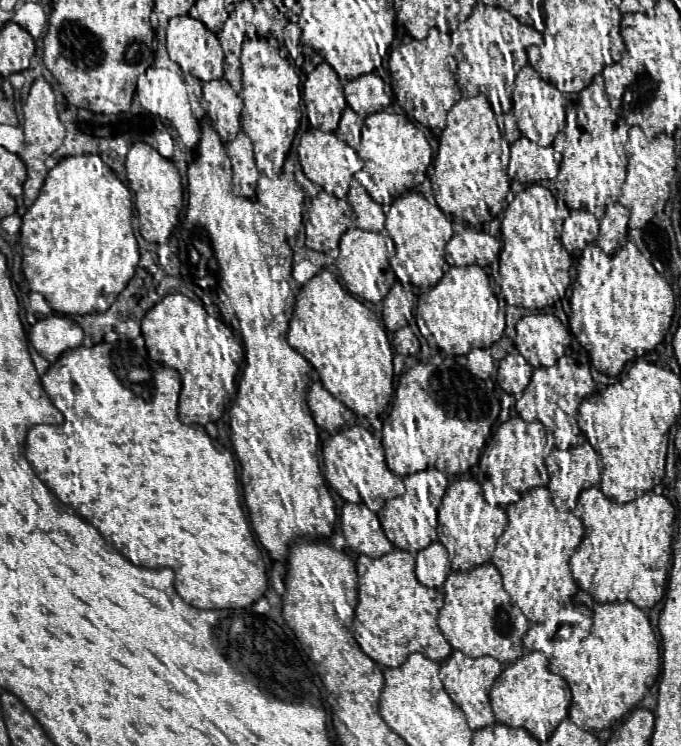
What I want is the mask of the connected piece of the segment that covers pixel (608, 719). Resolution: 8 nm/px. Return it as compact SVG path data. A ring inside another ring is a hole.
M581 592L573 598L579 622L569 622L569 636L557 640L555 654L549 660L553 674L561 674L573 694L569 718L583 730L605 730L611 722L629 714L635 704L655 684L661 666L659 640L645 612L633 602L599 604L589 594ZM583 616L591 618L591 624L583 624Z

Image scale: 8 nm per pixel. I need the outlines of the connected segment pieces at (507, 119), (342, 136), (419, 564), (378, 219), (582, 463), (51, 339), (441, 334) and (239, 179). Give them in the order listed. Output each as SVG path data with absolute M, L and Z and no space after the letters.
M511 112L496 116L496 120L504 138L507 138L507 142L509 142L509 144L511 144L511 142L515 142L515 140L521 136L521 132L519 132L519 128L517 128L515 118L513 118L513 114L511 114Z
M345 108L335 134L341 142L349 144L351 148L357 148L361 142L361 126L363 126L363 118L357 116L351 108Z
M431 542L415 554L415 576L423 586L441 588L449 574L447 552L439 542Z
M357 180L351 182L347 200L351 204L353 224L357 228L385 234L385 214L383 214L381 206L375 200L371 200L371 196L359 186Z
M581 442L577 446L571 446L567 450L553 450L551 454L547 454L545 458L545 468L549 472L549 484L547 484L547 490L553 498L553 504L557 508L567 508L567 510L573 510L577 500L579 500L579 494L585 490L585 488L591 488L591 486L597 486L597 482L601 480L601 472L603 472L603 462L601 462L601 456L591 448L589 442Z
M49 316L39 320L31 330L31 346L51 364L67 350L83 344L83 328L67 316Z
M451 266L443 278L425 294L421 294L419 304L416 305L414 316L421 334L429 345L434 345L447 356L461 356L469 354L473 348L489 348L491 344L499 342L505 330L505 311L497 304L497 298L491 292L489 280L481 266Z
M239 130L237 136L227 144L231 166L233 166L233 186L239 194L247 198L255 198L257 190L257 180L261 172L255 166L253 152L251 152L251 140L249 136Z

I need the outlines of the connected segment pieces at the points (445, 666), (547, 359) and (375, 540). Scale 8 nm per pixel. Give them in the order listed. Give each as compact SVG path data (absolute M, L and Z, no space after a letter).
M453 652L445 662L439 664L439 680L443 682L443 688L447 690L447 694L451 696L451 700L455 704L461 706L461 710L467 716L467 726L471 730L479 730L479 728L487 728L491 724L495 724L495 714L489 706L489 696L487 690L491 690L495 676L501 672L501 664L489 656L483 658L469 658L461 652Z
M529 314L517 322L515 346L533 366L553 366L565 354L569 330L553 314Z
M345 504L341 510L339 530L345 536L349 548L365 556L385 556L395 550L395 546L385 536L377 516L363 504Z

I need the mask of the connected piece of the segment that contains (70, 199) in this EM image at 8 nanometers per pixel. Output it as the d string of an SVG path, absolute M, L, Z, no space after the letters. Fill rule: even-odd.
M75 154L61 158L45 176L35 204L25 212L21 226L23 274L33 292L45 296L49 306L61 314L105 312L135 276L139 264L139 246L131 227L132 202L117 174L97 154Z

